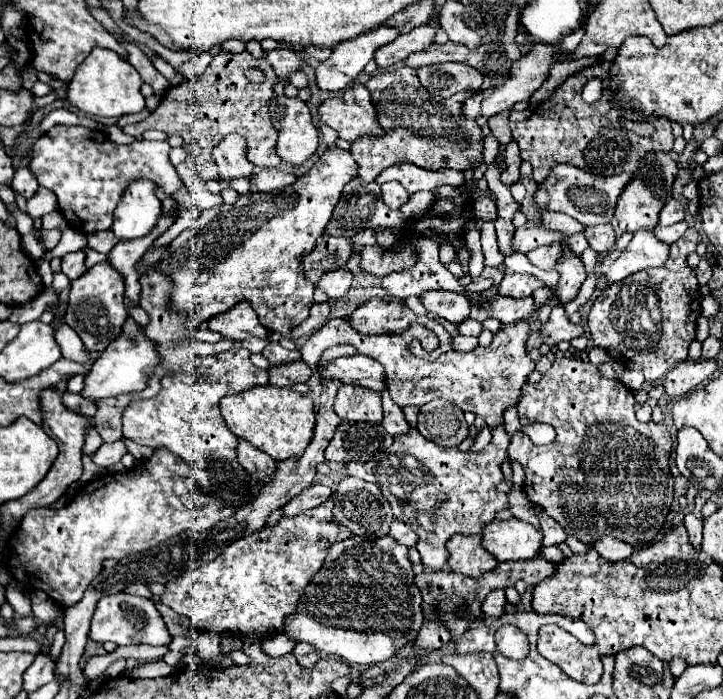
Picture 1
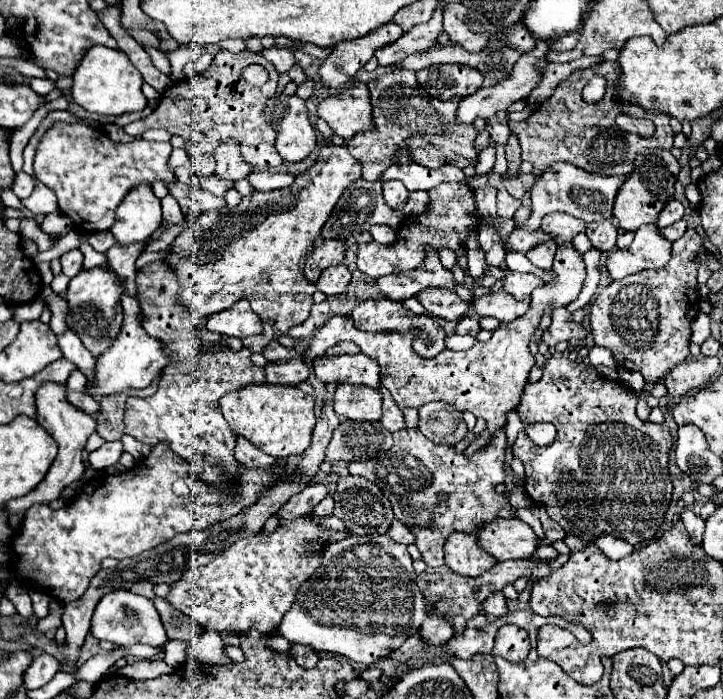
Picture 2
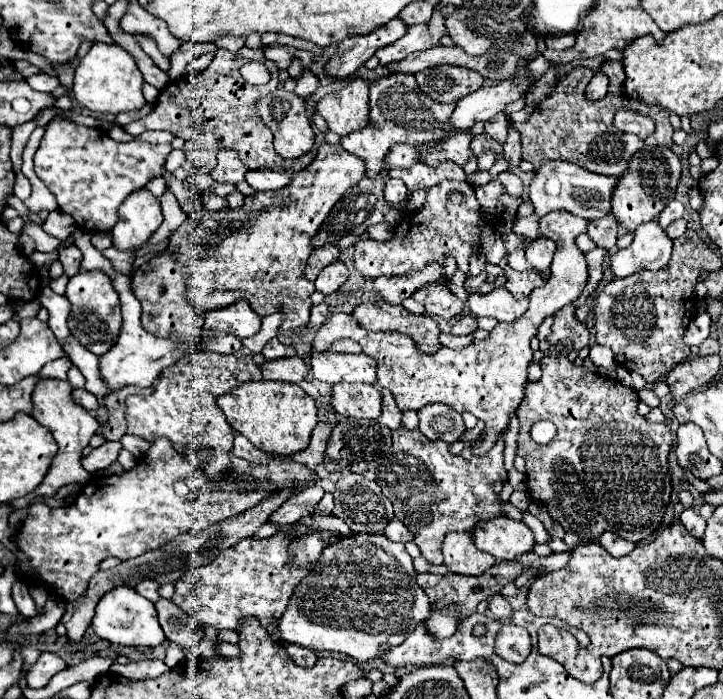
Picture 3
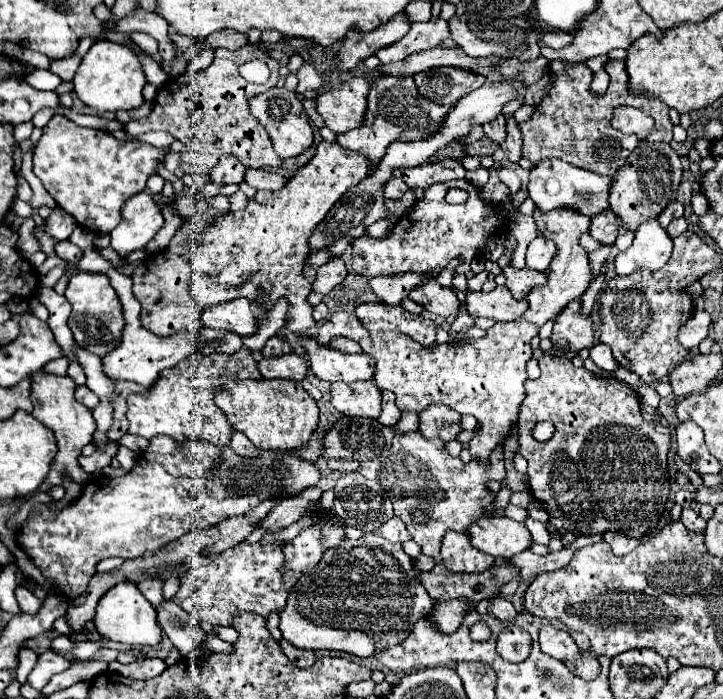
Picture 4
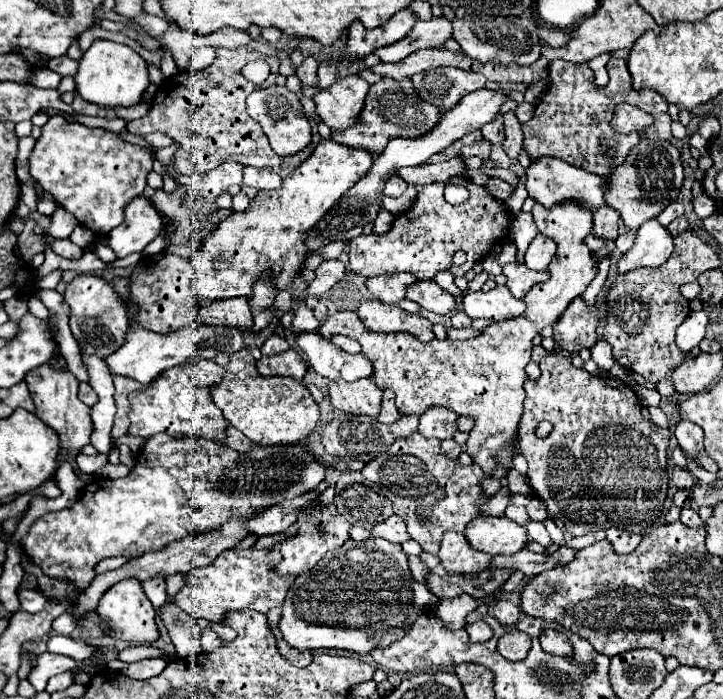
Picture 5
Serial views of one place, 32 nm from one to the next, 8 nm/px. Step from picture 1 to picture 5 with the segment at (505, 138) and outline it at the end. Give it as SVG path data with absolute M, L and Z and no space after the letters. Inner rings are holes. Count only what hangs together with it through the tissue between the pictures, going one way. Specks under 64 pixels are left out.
M498 114L490 124L482 126L482 136L484 140L488 140L494 146L500 146L504 140L504 122L502 122L502 114Z

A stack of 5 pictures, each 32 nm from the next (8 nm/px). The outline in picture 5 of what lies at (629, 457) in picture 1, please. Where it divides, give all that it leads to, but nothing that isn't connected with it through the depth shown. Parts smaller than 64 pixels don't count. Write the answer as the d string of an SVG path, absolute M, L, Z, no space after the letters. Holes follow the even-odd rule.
M564 354L544 358L540 370L542 376L538 380L524 382L526 400L518 428L518 452L528 460L528 484L534 494L544 500L548 514L562 520L566 532L572 536L584 536L612 526L632 530L654 526L662 514L668 490L666 452L670 430L658 428L640 414L642 406L634 390L622 380L592 376L584 368L576 368ZM542 420L552 422L552 432L546 438L536 436L536 428Z

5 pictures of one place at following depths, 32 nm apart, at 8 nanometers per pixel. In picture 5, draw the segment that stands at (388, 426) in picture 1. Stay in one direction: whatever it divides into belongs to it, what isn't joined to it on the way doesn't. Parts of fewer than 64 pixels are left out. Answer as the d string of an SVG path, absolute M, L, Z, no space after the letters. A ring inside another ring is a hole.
M384 390L384 398L382 398L382 410L378 414L378 420L382 424L392 424L400 418L398 414L398 408L394 404L394 392L392 390Z

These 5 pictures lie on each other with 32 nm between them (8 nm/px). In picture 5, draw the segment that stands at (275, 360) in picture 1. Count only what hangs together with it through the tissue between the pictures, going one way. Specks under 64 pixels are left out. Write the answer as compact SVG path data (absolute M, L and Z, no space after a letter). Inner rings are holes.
M276 332L274 334L270 334L268 336L268 340L262 344L262 354L264 356L272 356L272 354L280 354L280 352L284 352L286 348L290 348L290 344L286 342L286 338L282 338L282 336L278 336Z

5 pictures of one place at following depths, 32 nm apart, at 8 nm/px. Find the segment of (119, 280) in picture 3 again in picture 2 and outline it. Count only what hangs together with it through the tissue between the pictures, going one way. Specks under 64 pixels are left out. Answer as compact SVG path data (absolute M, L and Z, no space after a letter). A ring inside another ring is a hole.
M80 234L80 250L84 254L84 268L106 268L110 270L110 264L108 264L108 258L100 252L96 252L90 244L88 244L88 234ZM118 278L122 292L122 310L124 310L124 324L122 330L118 334L118 338L114 340L114 346L110 346L110 350L106 350L106 354L102 354L98 358L98 378L96 378L96 388L90 392L94 396L108 396L108 394L116 394L128 388L146 388L154 382L154 378L160 374L160 370L164 370L170 364L170 354L168 354L168 344L152 338L146 334L146 330L142 330L140 324L140 302L130 296L126 292L126 280Z

